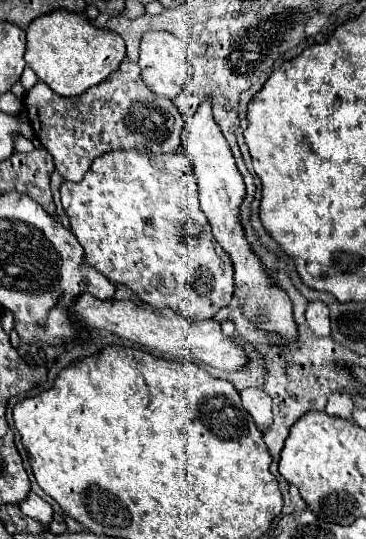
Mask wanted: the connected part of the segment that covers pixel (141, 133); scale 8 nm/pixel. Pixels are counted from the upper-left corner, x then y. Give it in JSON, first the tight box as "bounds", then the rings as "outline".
{"bounds":[24,61,184,181],"outline":[[[122,61],[120,69],[114,71],[106,81],[98,83],[96,87],[90,87],[86,93],[78,97],[60,97],[56,95],[46,83],[36,83],[34,89],[26,93],[24,99],[26,117],[34,129],[34,135],[42,143],[42,147],[48,149],[48,153],[54,157],[56,171],[66,181],[82,181],[84,173],[90,169],[92,161],[104,153],[118,151],[118,149],[134,149],[138,153],[174,153],[180,147],[180,135],[184,127],[184,119],[178,111],[178,107],[164,97],[158,97],[150,93],[148,85],[142,81],[138,63]]]}

